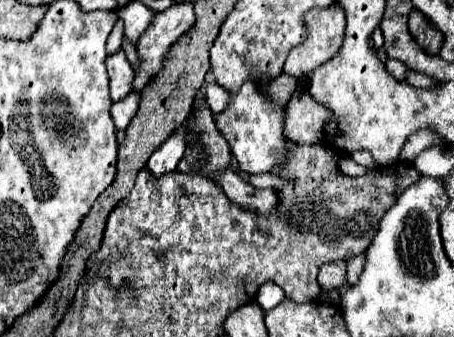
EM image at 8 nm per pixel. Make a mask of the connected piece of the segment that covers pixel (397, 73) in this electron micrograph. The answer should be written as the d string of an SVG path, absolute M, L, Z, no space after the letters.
M388 59L388 61L386 61L386 71L388 71L394 79L398 79L398 81L402 81L402 79L406 77L406 73L408 73L408 69L404 69L402 63L396 63L396 59Z

